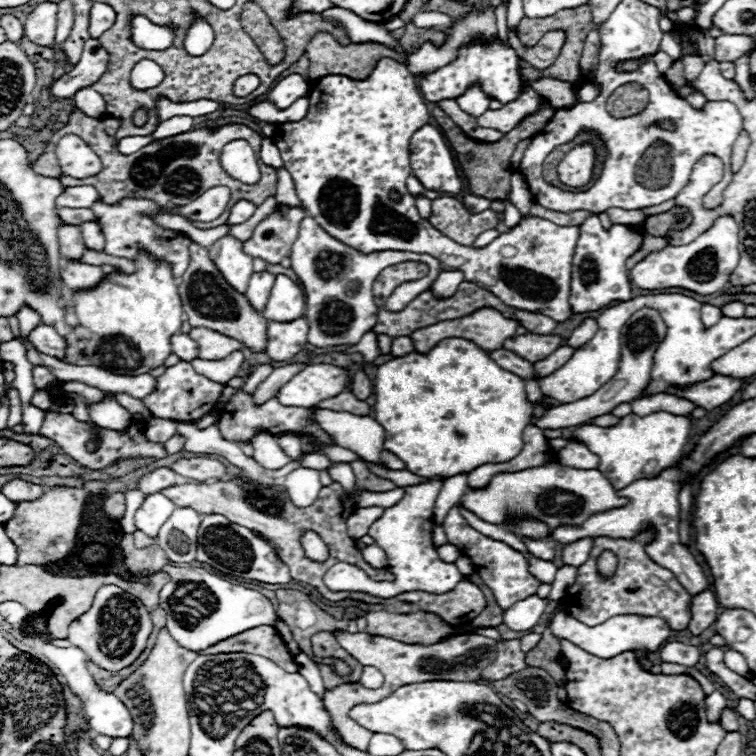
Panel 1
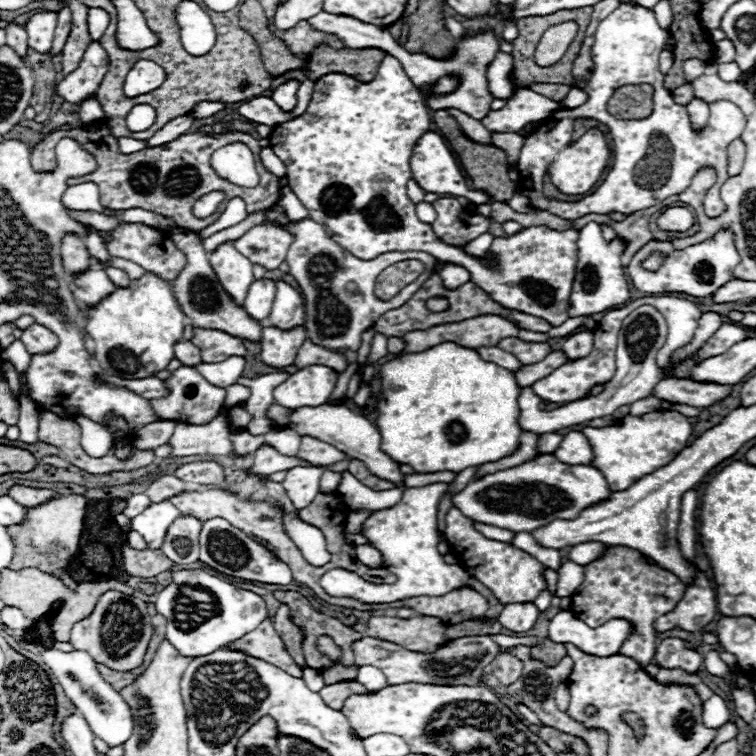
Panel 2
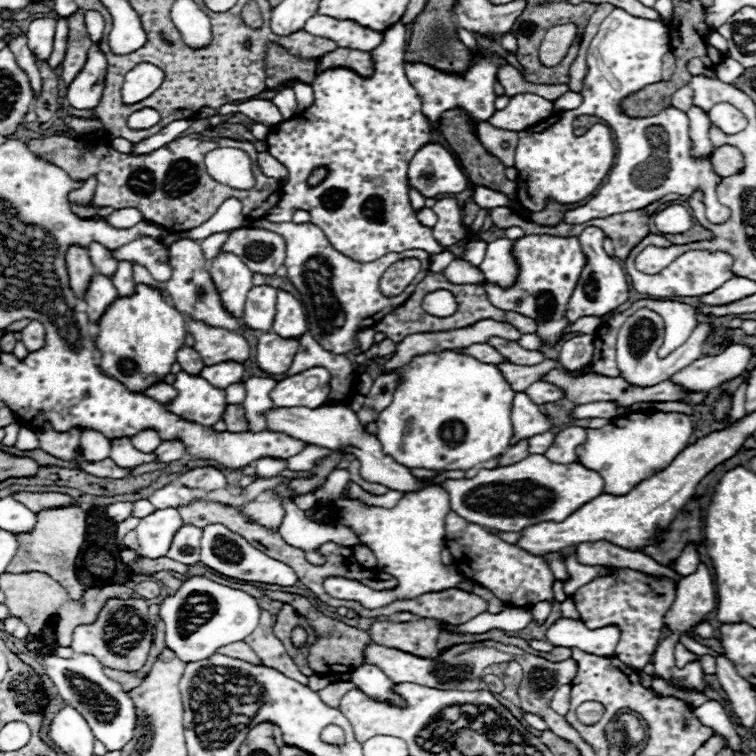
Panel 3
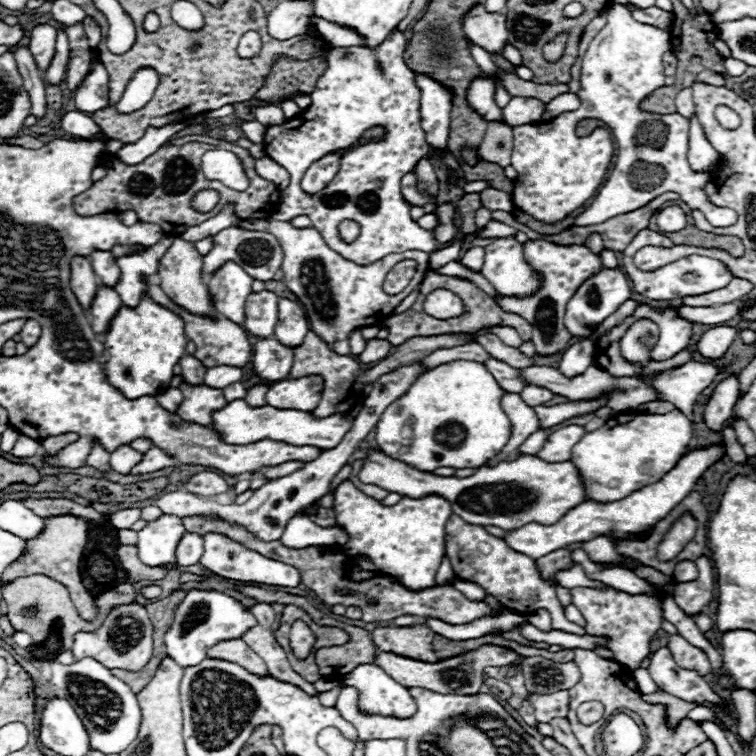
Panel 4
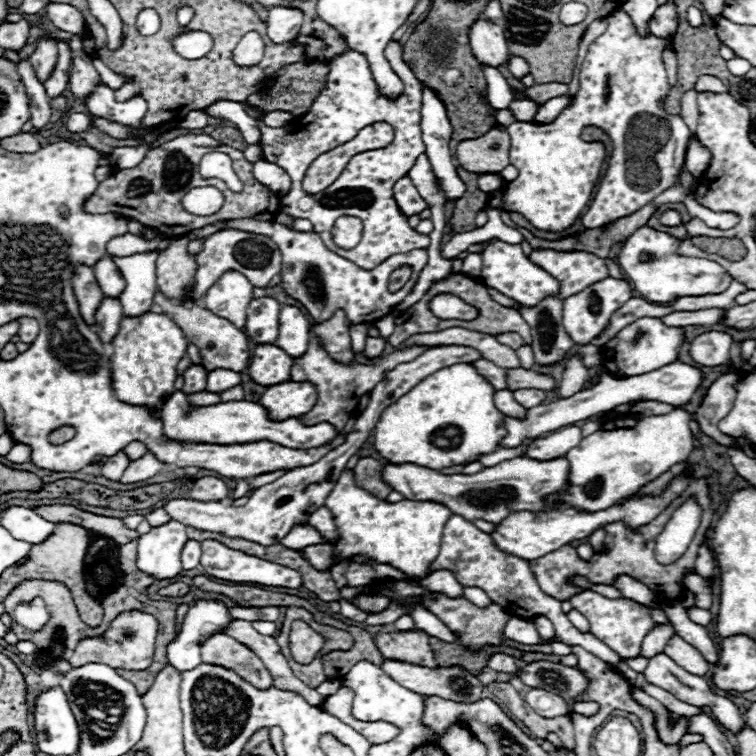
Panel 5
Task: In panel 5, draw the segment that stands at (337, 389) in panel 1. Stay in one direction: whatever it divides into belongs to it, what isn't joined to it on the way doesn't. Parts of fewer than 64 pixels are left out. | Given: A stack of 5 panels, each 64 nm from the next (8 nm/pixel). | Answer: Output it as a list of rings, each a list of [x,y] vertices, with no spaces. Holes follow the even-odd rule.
[[[284,382],[268,386],[260,396],[260,404],[268,408],[270,416],[284,420],[288,416],[300,416],[310,412],[318,400],[318,390],[310,382]]]

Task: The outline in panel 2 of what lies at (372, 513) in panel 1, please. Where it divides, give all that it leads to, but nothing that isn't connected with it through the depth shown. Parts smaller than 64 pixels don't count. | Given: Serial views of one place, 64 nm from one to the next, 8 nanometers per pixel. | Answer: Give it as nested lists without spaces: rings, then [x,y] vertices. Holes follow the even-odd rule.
[[[358,510],[358,512],[352,512],[346,520],[346,530],[352,532],[352,534],[360,534],[362,532],[362,524],[364,520],[370,516],[372,512],[370,510]]]

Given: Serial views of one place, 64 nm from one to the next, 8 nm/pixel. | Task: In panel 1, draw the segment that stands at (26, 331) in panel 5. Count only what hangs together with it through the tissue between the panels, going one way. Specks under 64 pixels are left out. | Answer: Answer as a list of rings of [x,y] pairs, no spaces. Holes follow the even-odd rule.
[[[38,326],[32,336],[30,336],[32,344],[36,346],[38,352],[44,352],[44,354],[50,354],[54,358],[60,358],[64,360],[64,350],[66,350],[66,344],[64,344],[64,338],[50,326]]]

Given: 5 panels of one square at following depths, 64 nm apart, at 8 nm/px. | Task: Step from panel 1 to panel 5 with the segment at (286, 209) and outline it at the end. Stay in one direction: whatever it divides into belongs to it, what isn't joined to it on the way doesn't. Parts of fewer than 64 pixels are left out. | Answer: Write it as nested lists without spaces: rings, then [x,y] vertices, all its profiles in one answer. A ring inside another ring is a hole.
[[[226,228],[226,230],[220,230],[220,232],[212,234],[210,238],[204,238],[202,242],[204,242],[204,250],[196,256],[196,262],[198,262],[198,270],[196,270],[196,278],[194,278],[194,300],[196,302],[202,300],[202,296],[206,294],[206,290],[226,270],[238,270],[238,272],[242,272],[244,276],[248,276],[248,280],[254,286],[268,286],[270,280],[282,270],[280,248],[268,236]]]

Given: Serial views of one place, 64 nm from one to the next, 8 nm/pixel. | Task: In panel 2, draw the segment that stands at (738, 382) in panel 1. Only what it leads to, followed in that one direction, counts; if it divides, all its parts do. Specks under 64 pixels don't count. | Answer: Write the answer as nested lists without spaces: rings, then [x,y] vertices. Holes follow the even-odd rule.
[[[662,380],[652,390],[654,396],[678,404],[688,404],[696,408],[708,408],[718,400],[730,396],[732,384],[712,384],[712,382],[692,382],[692,380]]]

